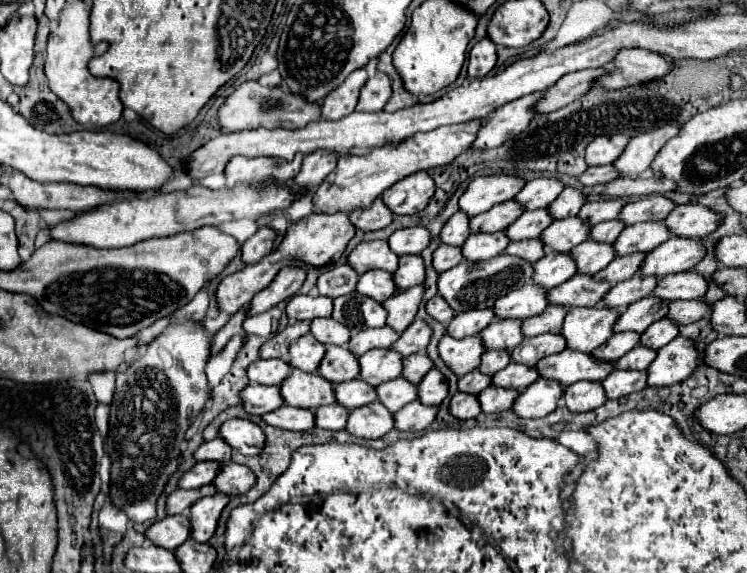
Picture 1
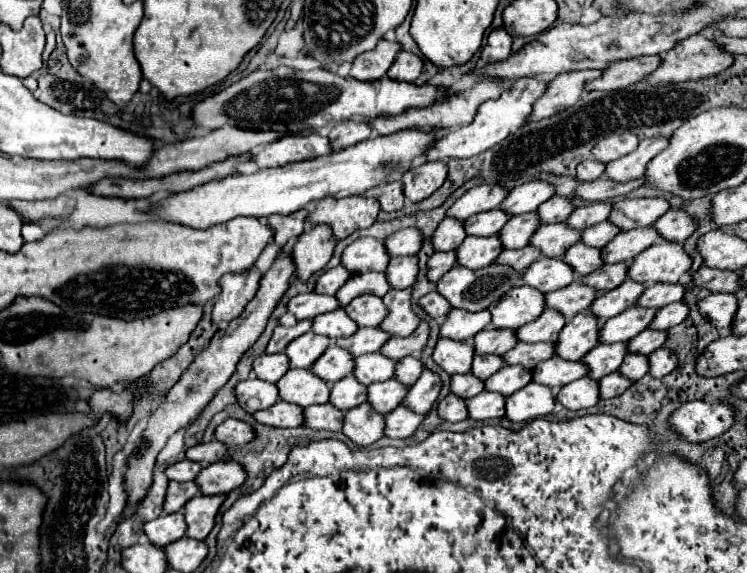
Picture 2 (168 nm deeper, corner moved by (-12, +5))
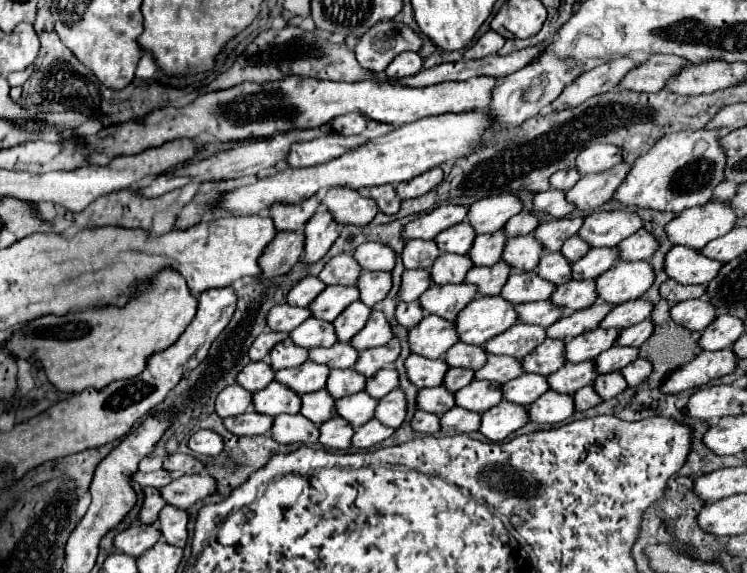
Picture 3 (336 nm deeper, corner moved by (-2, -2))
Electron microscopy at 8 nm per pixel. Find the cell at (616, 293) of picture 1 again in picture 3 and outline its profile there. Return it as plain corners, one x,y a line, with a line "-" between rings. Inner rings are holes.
602,301
600,305
594,303
586,309
580,309
578,313
564,315
562,319
558,319
554,325
548,327
548,337
572,339
572,337
578,337
586,331
592,331
594,327
598,327
598,321
602,321
602,317
606,317
606,313
610,313
612,307
614,305
606,305
606,301

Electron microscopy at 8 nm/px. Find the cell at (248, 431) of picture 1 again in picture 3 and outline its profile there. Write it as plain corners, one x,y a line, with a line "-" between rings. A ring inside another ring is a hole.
196,431
188,447
200,455
218,455
222,453
222,437
216,431

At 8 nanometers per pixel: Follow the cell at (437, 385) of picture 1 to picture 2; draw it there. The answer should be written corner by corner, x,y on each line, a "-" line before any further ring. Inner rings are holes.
424,370
420,374
420,378
408,388
408,394
404,396
402,404
416,414
426,414
432,408
432,404
436,402
438,392
440,392
438,374
434,374
430,370

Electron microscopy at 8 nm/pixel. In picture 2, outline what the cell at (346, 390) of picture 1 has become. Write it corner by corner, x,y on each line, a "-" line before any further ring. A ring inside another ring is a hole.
346,376
342,380
338,380
332,390
330,390
330,404
336,406
338,410
346,412
350,408
356,408
360,404
364,404
364,386
360,386
360,382
356,382
356,378

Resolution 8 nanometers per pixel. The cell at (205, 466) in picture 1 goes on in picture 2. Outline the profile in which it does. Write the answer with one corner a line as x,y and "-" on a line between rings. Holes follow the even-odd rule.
180,460
172,466
168,466
164,470
164,474
168,476
168,480
176,480
176,482
188,482
188,480
194,480
196,474
200,472
202,464
196,464
196,462
190,462
190,460

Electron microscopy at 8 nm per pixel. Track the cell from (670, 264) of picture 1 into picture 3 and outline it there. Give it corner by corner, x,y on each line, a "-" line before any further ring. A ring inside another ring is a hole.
620,261
596,279
598,295
612,303
624,303
642,297
654,283
654,271
648,261

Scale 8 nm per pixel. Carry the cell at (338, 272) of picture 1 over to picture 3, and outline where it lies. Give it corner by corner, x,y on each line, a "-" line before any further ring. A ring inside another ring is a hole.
306,277
288,293
288,305
308,307
322,293
322,289
326,289
324,281
318,281
318,277

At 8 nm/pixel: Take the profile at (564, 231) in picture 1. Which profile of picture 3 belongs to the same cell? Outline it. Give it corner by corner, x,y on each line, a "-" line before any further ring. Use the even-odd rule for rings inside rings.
534,235
514,237
506,241
502,259
518,271
536,271
540,257
546,249
542,249
542,243

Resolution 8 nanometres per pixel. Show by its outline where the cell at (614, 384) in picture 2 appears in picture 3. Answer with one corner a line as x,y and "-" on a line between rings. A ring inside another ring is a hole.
582,387
582,389
578,389
578,391
574,393
576,411
586,411
586,409
598,405
598,403
602,403
602,399
594,393
592,387

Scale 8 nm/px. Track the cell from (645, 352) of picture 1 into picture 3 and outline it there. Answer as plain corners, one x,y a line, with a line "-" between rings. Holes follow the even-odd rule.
620,371
614,373
606,373
606,375
598,375
594,381
594,389
602,399
612,399
618,393
622,393
626,389
626,379
622,377

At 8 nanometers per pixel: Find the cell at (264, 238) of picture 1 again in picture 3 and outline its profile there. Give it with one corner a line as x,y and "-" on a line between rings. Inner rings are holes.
310,197
298,205
274,205
270,207
270,219
274,221
276,231
302,231
306,221
318,209
318,199

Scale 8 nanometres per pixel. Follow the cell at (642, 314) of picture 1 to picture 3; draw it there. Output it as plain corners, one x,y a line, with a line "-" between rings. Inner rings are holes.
592,329
566,343
566,361
580,363
596,359
602,351
610,349
618,339
618,329

